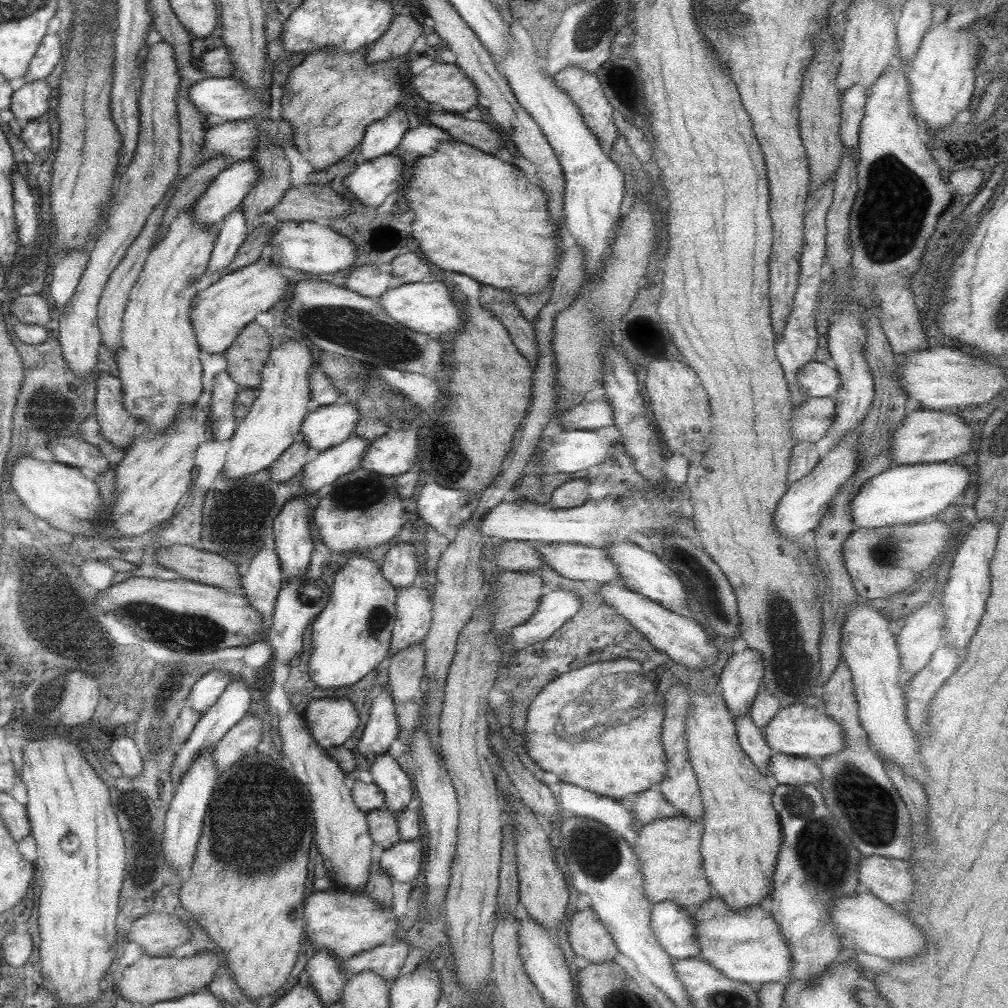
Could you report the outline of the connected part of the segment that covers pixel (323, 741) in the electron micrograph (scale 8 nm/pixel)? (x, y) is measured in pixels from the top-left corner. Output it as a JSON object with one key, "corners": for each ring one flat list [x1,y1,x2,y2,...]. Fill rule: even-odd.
{"corners":[[319,698,309,701,301,710,307,730,315,744,323,749,324,753,334,760,339,768,345,772,351,772,355,768,355,758,348,745,351,734,357,726,357,711,346,698]]}

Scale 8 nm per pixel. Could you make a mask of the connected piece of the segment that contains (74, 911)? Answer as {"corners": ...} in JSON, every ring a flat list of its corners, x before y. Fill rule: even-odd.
{"corners":[[38,730,33,734,23,734,17,739,23,744,20,750,22,762,20,762,20,779,26,788,26,803,24,804,26,816,29,824,30,836,33,838,36,845,36,856,34,867,41,872,41,892,37,896,37,930,39,930,39,946,38,960,41,976,50,982,50,988,53,996,58,1000,58,1003,69,1006,79,1006,80,1004,93,1002,98,999,101,989,99,988,99,980,103,978,103,973,109,968,111,960,113,960,113,945,115,944,115,937,120,931,116,928,115,917,118,911,118,896,121,890,123,880,123,838,121,838,121,830,117,828,117,820,115,814,111,810,111,803,109,802,109,793,107,792,107,785,103,784,101,778,93,771,93,768,87,763,85,758,81,756,81,750,77,746,73,746,69,739,65,736,66,733,59,730],[67,836,75,836,79,841,79,848,73,854,63,852,59,843,61,838]]}

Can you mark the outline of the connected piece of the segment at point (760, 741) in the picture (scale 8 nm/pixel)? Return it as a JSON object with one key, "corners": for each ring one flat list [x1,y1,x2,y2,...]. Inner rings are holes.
{"corners":[[748,713,737,715,734,718,735,732,738,745,755,765,755,768,768,776,768,760,773,751,764,742,762,730,754,725]]}

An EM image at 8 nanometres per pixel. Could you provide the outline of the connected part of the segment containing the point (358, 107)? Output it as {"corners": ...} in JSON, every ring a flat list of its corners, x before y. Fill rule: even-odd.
{"corners":[[395,13,390,25,383,34,370,45,362,46,353,52,341,52,334,46,326,46,311,52,288,72,284,92,280,97,281,119,292,130,292,145,311,165,313,170,325,170,335,164,345,154,349,154,363,138,365,127,376,120,385,118,387,110,401,100,399,78,406,72,407,61,404,55,409,47,422,37,422,26,410,15]]}

